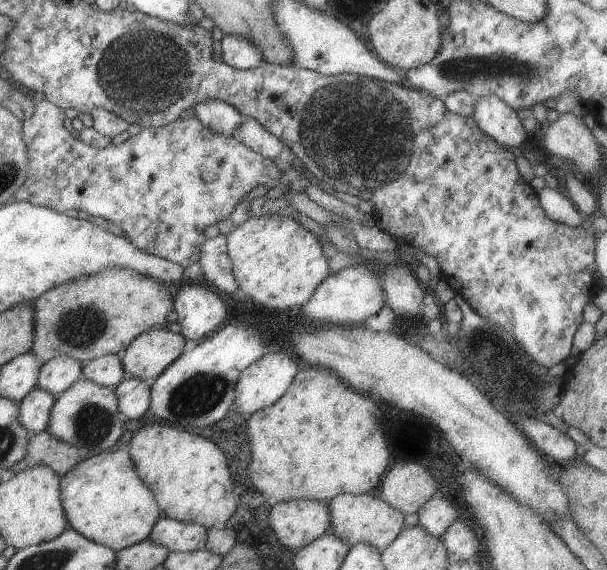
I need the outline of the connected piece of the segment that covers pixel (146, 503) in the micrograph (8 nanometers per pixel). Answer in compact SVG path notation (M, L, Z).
M124 444L118 450L104 450L86 460L82 458L60 478L60 502L68 518L68 526L82 534L82 538L102 544L114 552L150 538L154 524L162 516L154 494L142 478L138 478L128 448L130 446Z

